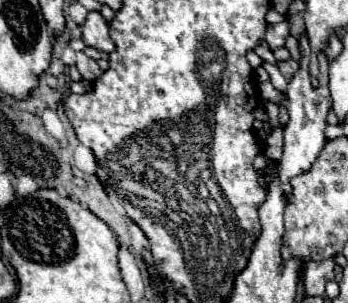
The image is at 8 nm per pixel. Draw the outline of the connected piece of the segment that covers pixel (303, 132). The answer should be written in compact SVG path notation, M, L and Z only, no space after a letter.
M303 36L301 40L301 52L303 52L303 58L301 58L301 68L299 72L295 74L293 80L289 80L289 88L287 88L287 96L283 96L281 92L273 90L273 84L271 82L265 82L265 84L259 84L259 94L263 100L271 100L275 104L283 104L287 110L289 110L289 124L285 126L285 146L283 146L283 156L281 160L275 164L277 168L277 176L281 180L281 190L283 190L283 196L285 200L289 200L289 196L293 194L293 188L289 184L289 180L293 176L299 176L301 172L307 172L311 168L311 164L317 160L321 148L325 146L327 138L323 134L327 122L325 122L325 116L327 116L327 110L331 108L331 96L329 96L329 80L327 80L327 66L329 66L329 60L325 58L325 54L319 54L319 88L313 88L311 84L311 76L309 76L309 42L307 42L307 36Z

